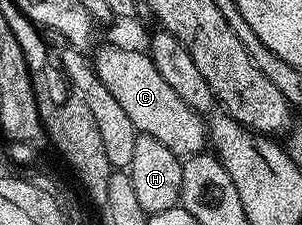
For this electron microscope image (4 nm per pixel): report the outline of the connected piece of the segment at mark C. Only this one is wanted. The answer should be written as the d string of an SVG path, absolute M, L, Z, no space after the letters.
M102 44L92 52L92 63L100 82L104 82L128 118L132 118L139 134L156 138L156 142L168 146L168 150L179 158L201 153L207 147L208 128L203 117L188 107L168 82L164 82L160 70L156 70L152 58L145 51L121 48L118 44Z

